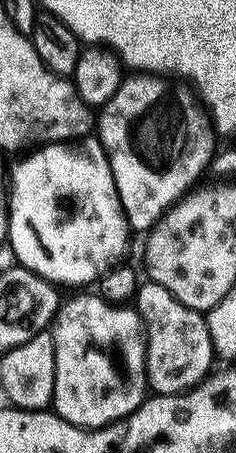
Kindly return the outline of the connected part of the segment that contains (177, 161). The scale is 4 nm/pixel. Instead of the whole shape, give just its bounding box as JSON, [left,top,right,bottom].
[98,75,218,231]

